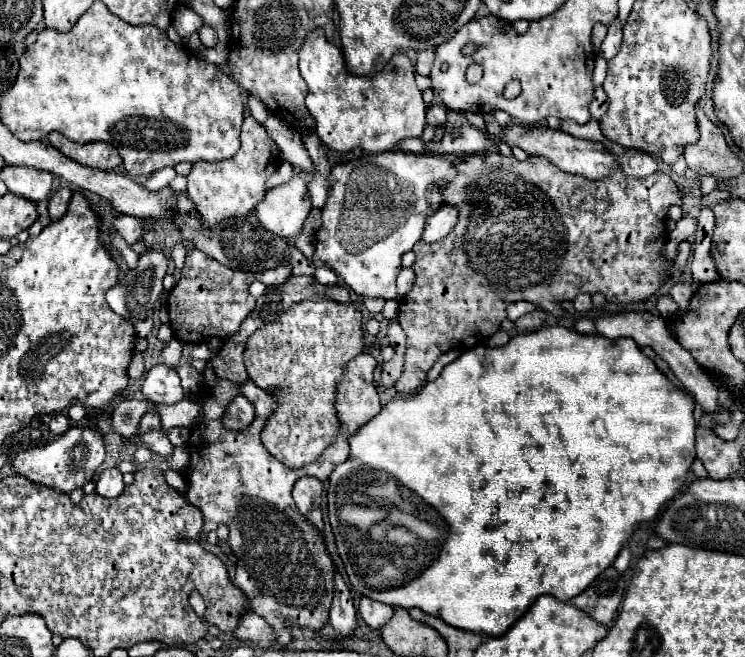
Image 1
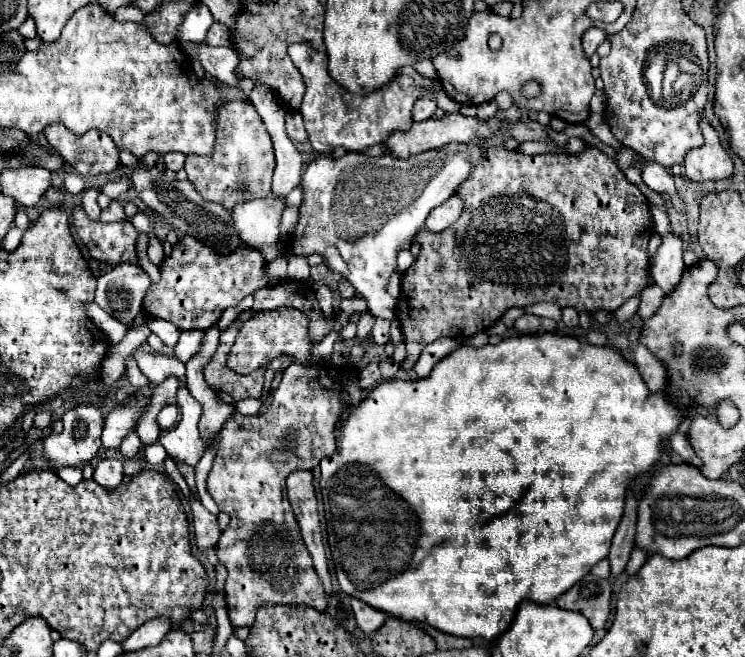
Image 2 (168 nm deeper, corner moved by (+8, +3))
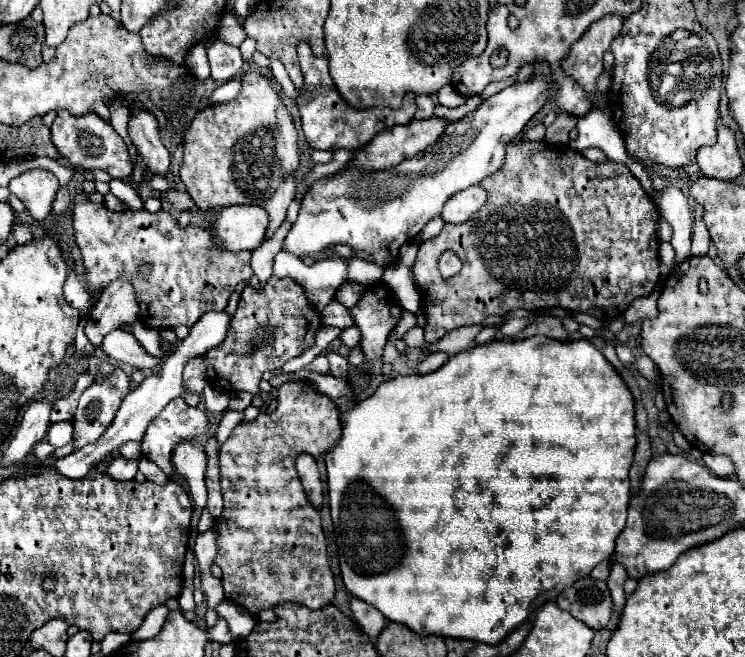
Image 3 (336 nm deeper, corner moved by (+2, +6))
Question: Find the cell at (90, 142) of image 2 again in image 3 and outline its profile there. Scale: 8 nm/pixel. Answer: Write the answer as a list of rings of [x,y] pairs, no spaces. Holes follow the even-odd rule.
[[[58,112],[56,120],[52,122],[52,142],[58,148],[58,152],[76,168],[84,170],[108,170],[112,178],[126,178],[132,174],[134,162],[130,160],[128,146],[124,140],[114,132],[114,128],[102,120],[98,114],[82,114],[74,116],[70,112]]]

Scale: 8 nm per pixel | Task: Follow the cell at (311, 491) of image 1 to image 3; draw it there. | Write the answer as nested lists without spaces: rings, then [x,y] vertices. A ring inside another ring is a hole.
[[[300,454],[296,460],[296,470],[300,476],[300,482],[306,490],[306,496],[310,498],[310,502],[320,508],[322,504],[322,482],[320,482],[320,474],[316,468],[316,460],[310,454]]]

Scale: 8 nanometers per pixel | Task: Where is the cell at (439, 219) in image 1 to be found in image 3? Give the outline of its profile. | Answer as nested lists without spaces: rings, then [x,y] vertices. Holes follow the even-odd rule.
[[[470,186],[446,202],[442,218],[452,224],[462,224],[470,220],[470,216],[478,212],[484,206],[484,202],[486,202],[486,190],[482,186]]]

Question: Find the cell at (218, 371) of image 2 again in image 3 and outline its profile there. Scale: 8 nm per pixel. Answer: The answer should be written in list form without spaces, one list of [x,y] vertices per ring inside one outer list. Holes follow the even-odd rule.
[[[270,276],[270,280],[260,284],[258,290],[246,284],[238,310],[232,316],[226,340],[206,354],[210,372],[208,380],[228,392],[248,390],[258,394],[262,374],[266,370],[278,370],[284,366],[284,362],[308,350],[314,344],[314,330],[320,326],[320,314],[310,306],[302,286],[296,280],[278,280],[276,276]]]

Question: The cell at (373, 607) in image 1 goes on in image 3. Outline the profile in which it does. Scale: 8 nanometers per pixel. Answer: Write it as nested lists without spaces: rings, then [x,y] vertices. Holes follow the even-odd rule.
[[[350,598],[350,610],[352,610],[352,620],[360,632],[364,632],[370,638],[376,638],[382,632],[386,618],[374,606],[358,598]]]

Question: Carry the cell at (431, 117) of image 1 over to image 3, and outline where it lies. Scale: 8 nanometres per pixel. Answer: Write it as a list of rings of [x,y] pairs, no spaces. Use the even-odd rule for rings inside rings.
[[[416,96],[416,104],[418,104],[418,110],[416,110],[416,118],[418,120],[424,120],[424,118],[432,118],[434,116],[434,100],[430,96]]]

